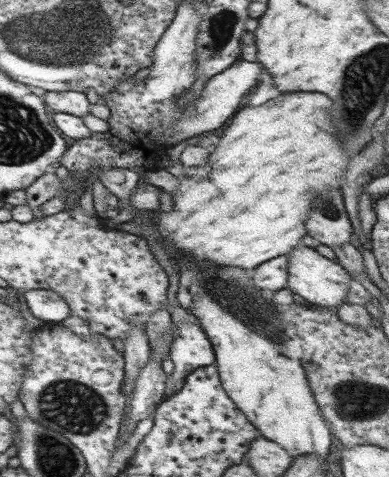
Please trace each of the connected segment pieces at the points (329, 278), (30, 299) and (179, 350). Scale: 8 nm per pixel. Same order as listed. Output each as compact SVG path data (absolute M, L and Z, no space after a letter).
M310 246L296 247L290 256L290 286L297 298L302 301L330 309L339 309L344 304L348 304L348 292L350 292L350 282L352 274L348 272L340 261L332 260L327 255L323 255L318 249Z
M46 289L26 291L25 297L31 312L48 323L60 323L73 317L73 311L60 293Z
M166 305L172 314L172 321L176 324L176 338L172 344L171 360L175 363L175 372L168 379L168 388L165 400L182 390L187 378L196 369L216 365L217 354L215 343L199 322L189 319L189 313L180 306Z

